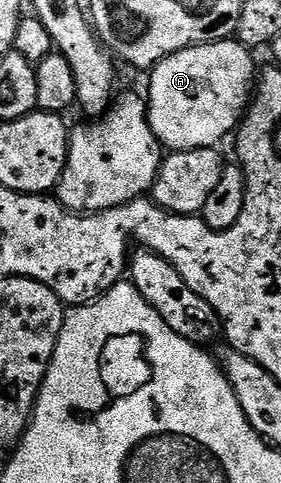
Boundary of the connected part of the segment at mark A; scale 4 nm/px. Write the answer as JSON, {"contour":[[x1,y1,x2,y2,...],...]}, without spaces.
{"contour":[[239,40,211,42,174,52,153,66,148,78,148,123,161,147,169,151,211,150,239,127,252,97,258,66,252,63,253,51]]}

